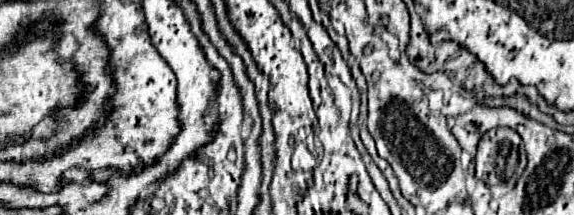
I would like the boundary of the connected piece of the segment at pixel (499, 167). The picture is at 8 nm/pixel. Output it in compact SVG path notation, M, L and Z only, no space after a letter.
M495 127L483 133L477 145L475 171L477 179L489 187L507 185L513 187L517 177L525 169L525 161L519 157L521 137L511 127Z

